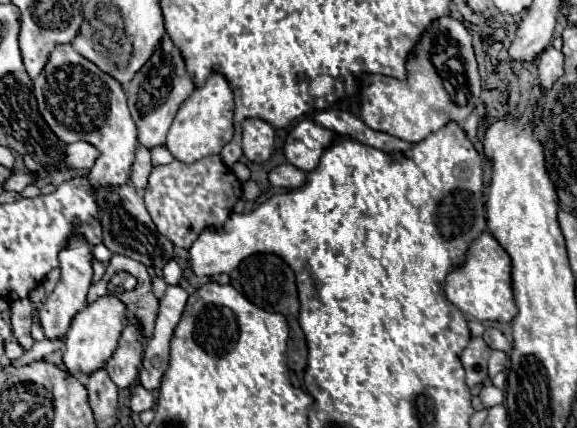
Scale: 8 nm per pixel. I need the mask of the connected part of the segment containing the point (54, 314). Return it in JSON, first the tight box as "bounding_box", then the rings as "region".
{"bounding_box":[39,237,93,339],"region":[[[71,237],[67,241],[67,247],[59,253],[59,263],[61,263],[61,279],[53,289],[53,293],[45,299],[43,307],[39,309],[39,323],[47,339],[63,339],[65,333],[69,331],[73,317],[87,307],[87,291],[93,277],[91,245],[83,237]]]}

